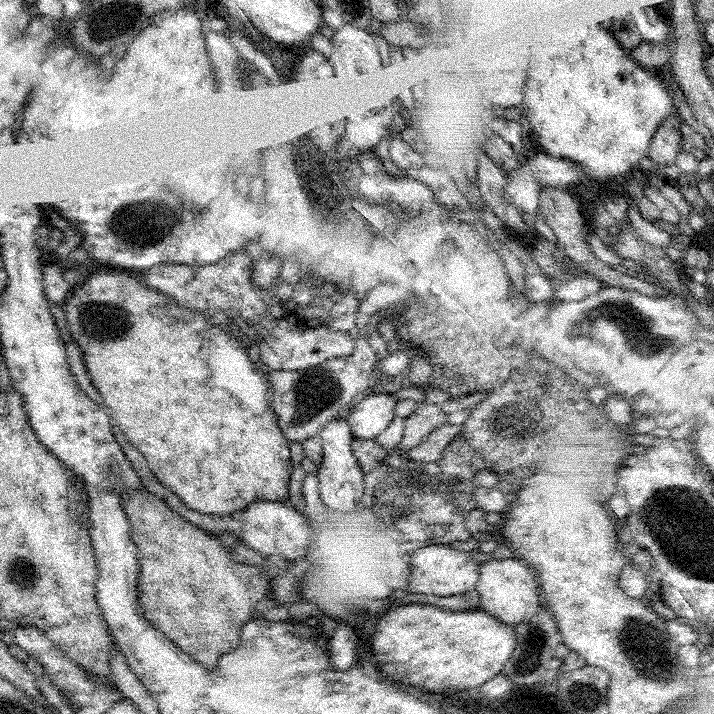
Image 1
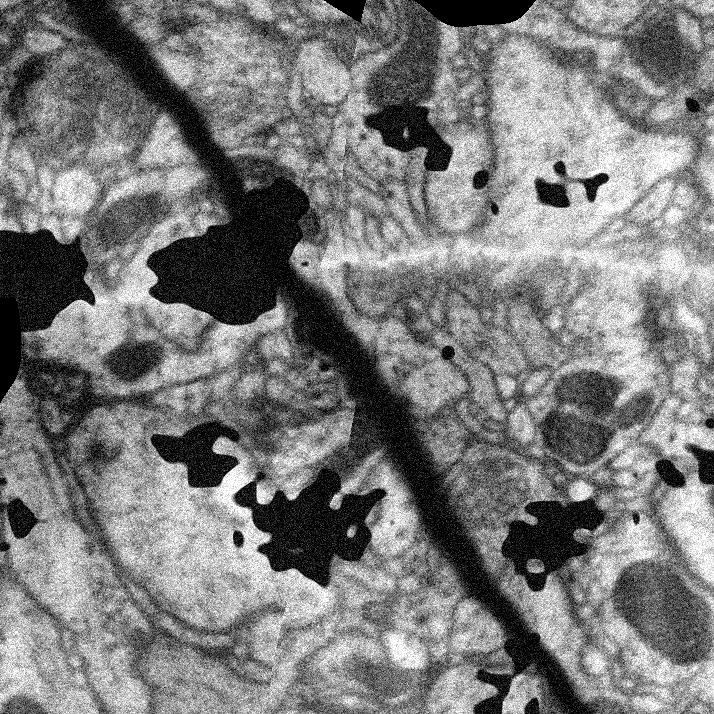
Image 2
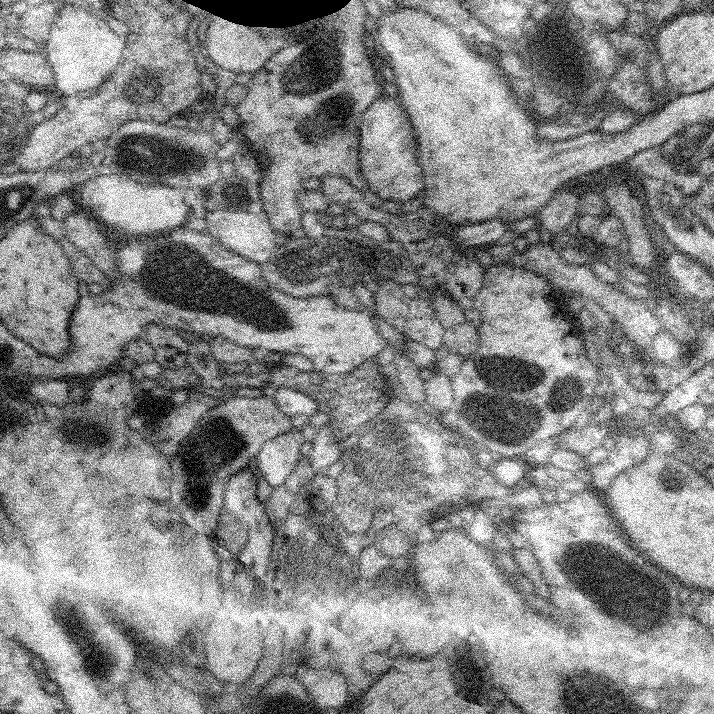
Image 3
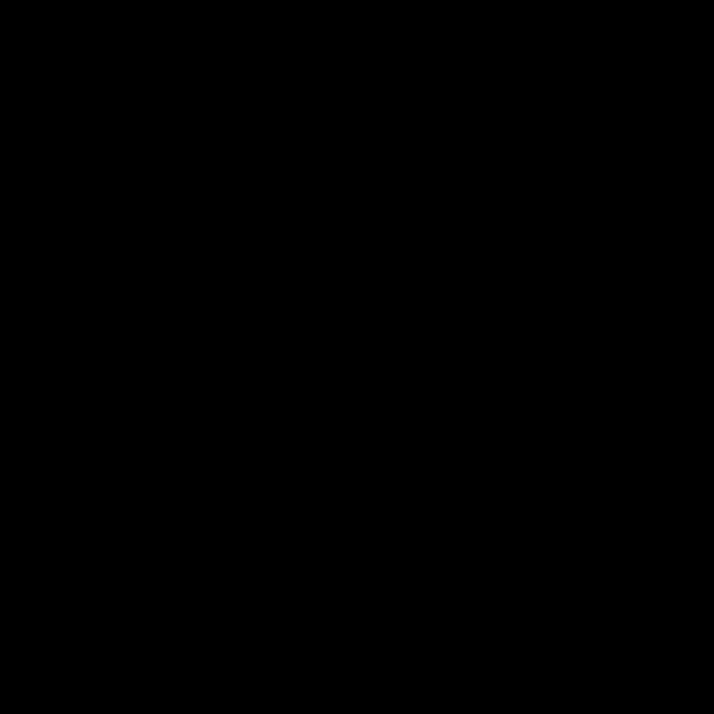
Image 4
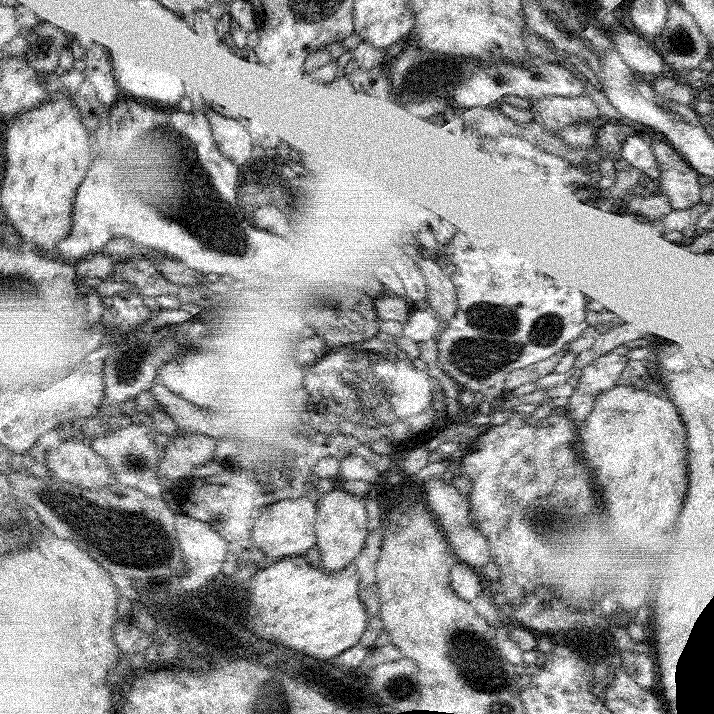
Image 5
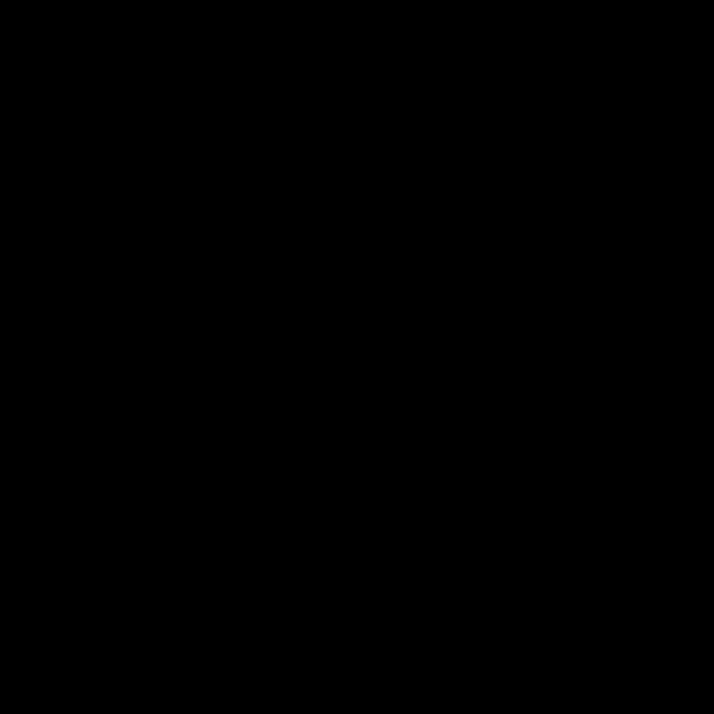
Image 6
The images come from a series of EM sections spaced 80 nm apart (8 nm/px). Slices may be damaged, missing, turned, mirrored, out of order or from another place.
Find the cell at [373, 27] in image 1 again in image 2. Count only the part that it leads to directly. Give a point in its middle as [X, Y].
[373, 204]

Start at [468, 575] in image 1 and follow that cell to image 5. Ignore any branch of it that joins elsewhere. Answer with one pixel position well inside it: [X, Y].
[287, 528]

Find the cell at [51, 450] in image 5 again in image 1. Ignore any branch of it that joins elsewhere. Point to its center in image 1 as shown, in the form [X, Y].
[271, 529]

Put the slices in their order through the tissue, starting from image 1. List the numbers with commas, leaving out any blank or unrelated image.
1, 2, 3, 5

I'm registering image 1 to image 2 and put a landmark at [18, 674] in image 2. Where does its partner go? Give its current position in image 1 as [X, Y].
[20, 520]

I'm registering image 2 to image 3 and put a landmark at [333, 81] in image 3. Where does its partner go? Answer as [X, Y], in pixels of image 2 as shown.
[414, 99]

